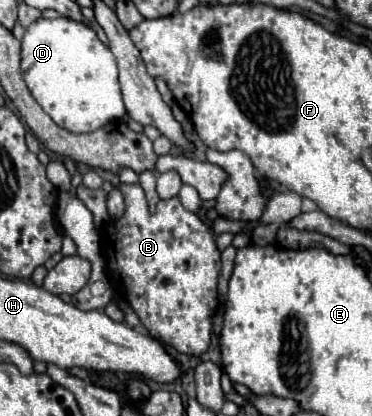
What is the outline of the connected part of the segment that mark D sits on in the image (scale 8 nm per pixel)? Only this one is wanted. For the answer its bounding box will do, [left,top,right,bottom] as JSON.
[21,17,125,133]

